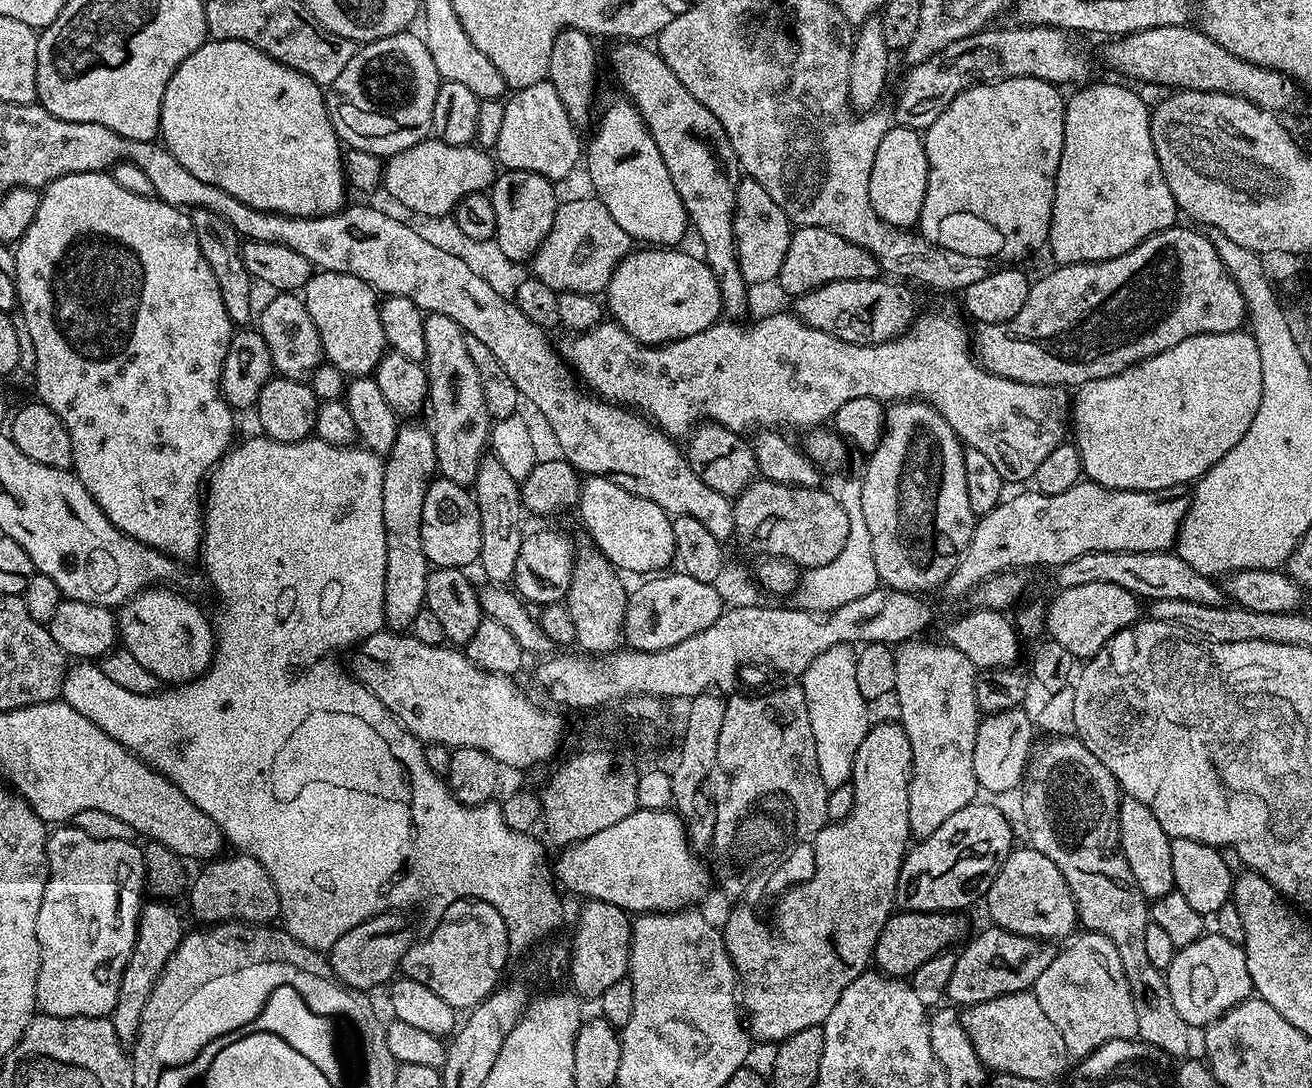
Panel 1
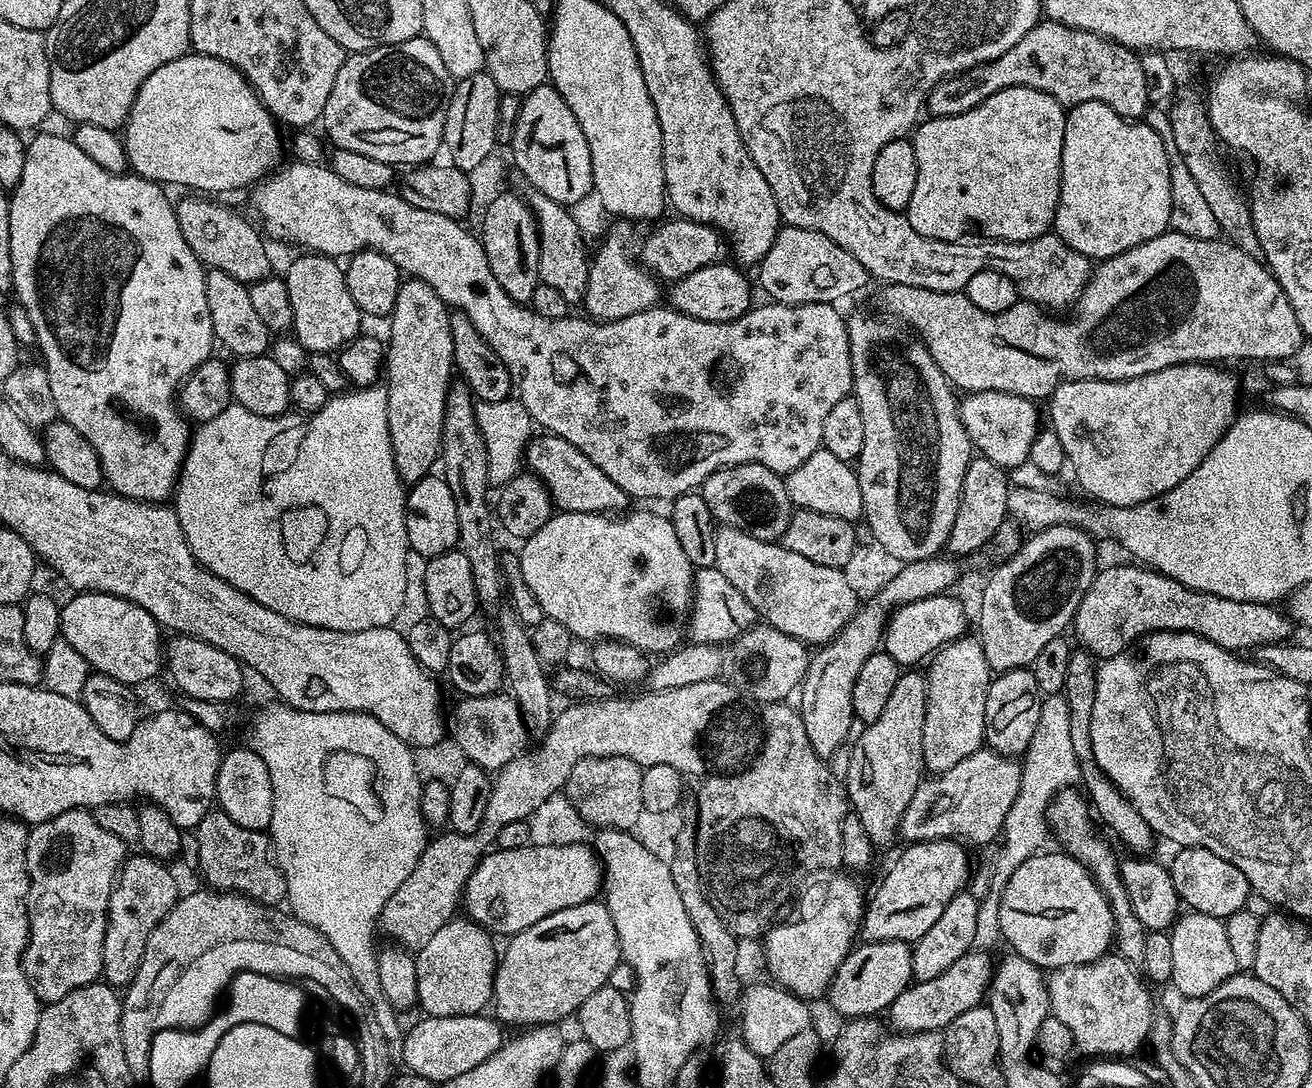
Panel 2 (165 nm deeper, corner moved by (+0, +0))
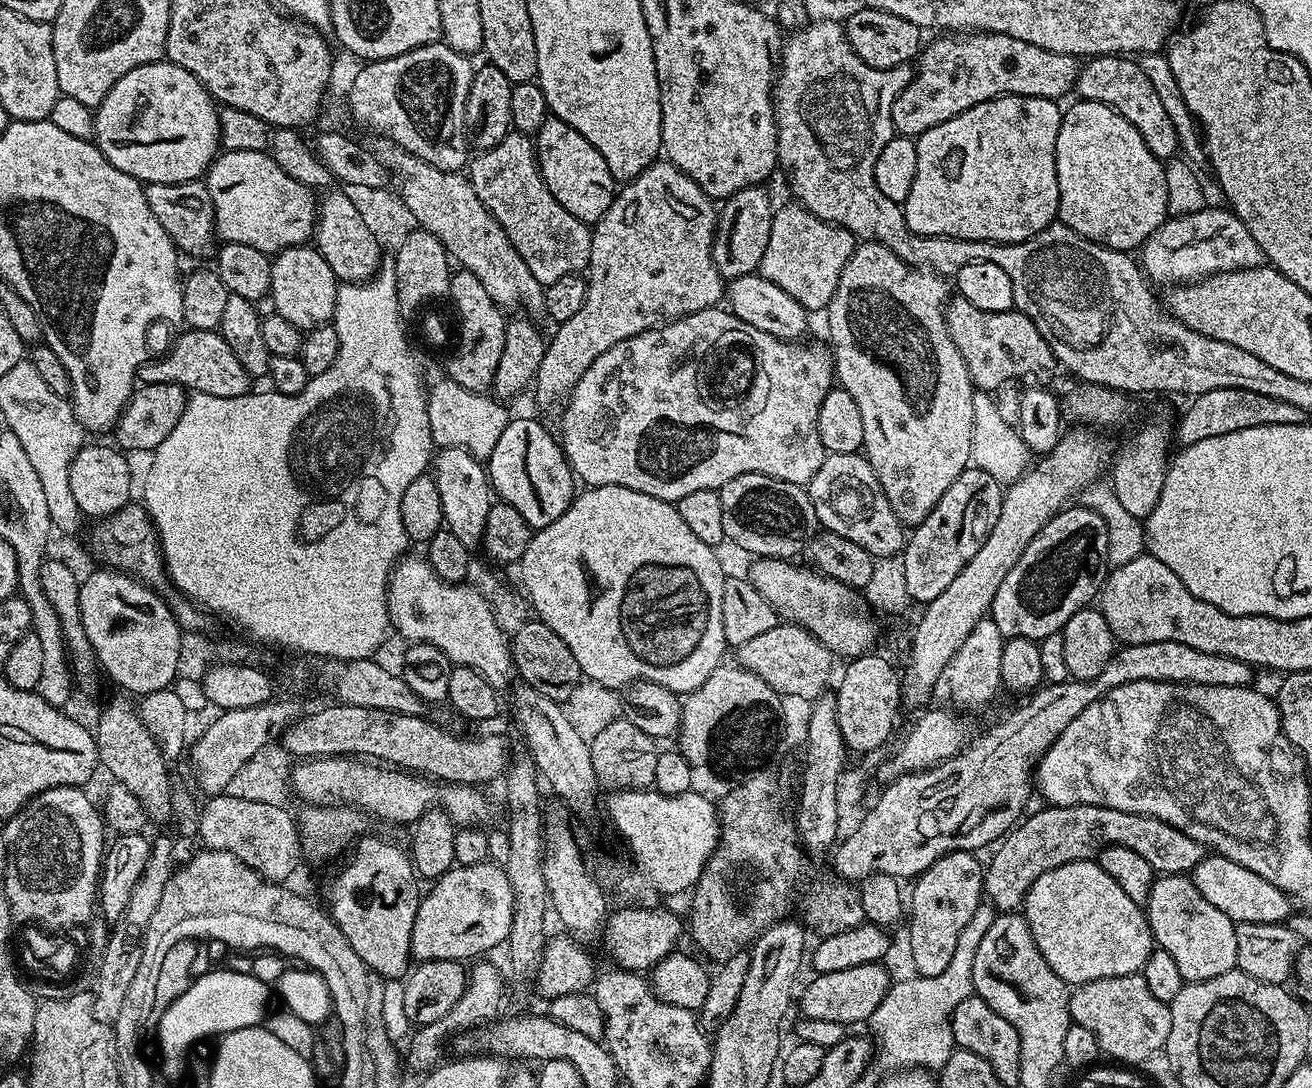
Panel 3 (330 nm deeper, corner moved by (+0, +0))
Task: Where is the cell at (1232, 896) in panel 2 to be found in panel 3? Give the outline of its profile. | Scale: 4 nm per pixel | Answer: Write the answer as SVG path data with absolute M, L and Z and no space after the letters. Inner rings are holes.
M1206 854L1202 862L1193 866L1190 878L1194 886L1198 886L1198 894L1202 894L1202 898L1206 898L1210 906L1222 910L1222 914L1226 914L1226 918L1236 924L1278 924L1287 921L1294 912L1291 898L1282 890L1278 890L1278 886L1266 882L1266 878L1254 874L1254 870L1246 870L1246 866L1238 866L1238 862L1225 856Z

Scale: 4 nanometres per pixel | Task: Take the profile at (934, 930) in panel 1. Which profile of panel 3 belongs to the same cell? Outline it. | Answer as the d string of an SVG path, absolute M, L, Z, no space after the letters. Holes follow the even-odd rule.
M873 962L870 964L859 964L858 966L850 966L850 970L834 970L834 974L816 974L811 978L812 981L804 988L804 993L799 993L798 1004L800 1000L799 1015L805 1020L813 1020L814 1018L822 1018L822 1022L838 1022L845 1026L851 1024L860 1024L871 1021L874 1010L878 1010L878 1002L882 1002L882 998L887 994L890 987L890 979L888 980L888 972L883 968L883 963Z

